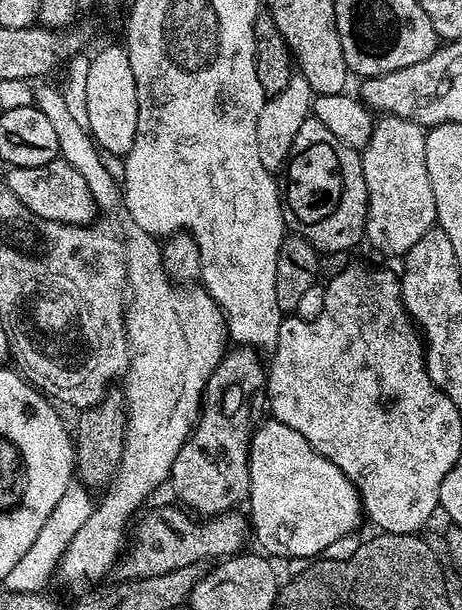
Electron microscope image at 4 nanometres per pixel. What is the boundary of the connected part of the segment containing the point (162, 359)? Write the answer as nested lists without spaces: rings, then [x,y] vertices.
[[[131,228],[125,234],[123,255],[127,261],[125,290],[129,295],[123,311],[123,323],[127,333],[127,348],[131,352],[131,358],[127,361],[127,372],[121,379],[123,401],[127,408],[125,444],[121,452],[121,464],[110,484],[102,491],[103,500],[100,504],[98,501],[92,509],[89,520],[85,520],[77,536],[73,536],[73,544],[69,544],[65,556],[59,562],[58,577],[63,577],[71,586],[95,582],[106,574],[111,565],[111,569],[116,565],[121,554],[119,544],[123,540],[126,525],[147,496],[162,482],[164,485],[170,479],[173,460],[177,460],[177,452],[181,452],[185,440],[199,421],[199,411],[203,409],[203,393],[209,376],[213,376],[213,368],[217,368],[229,349],[227,321],[223,309],[201,284],[176,284],[173,281],[163,266],[163,247],[156,235]]]

